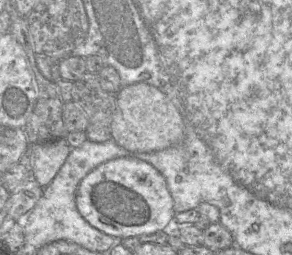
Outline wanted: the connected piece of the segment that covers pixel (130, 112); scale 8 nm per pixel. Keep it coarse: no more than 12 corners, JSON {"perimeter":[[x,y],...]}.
{"perimeter":[[159,88],[116,94],[112,139],[130,152],[180,143],[184,120]]}

